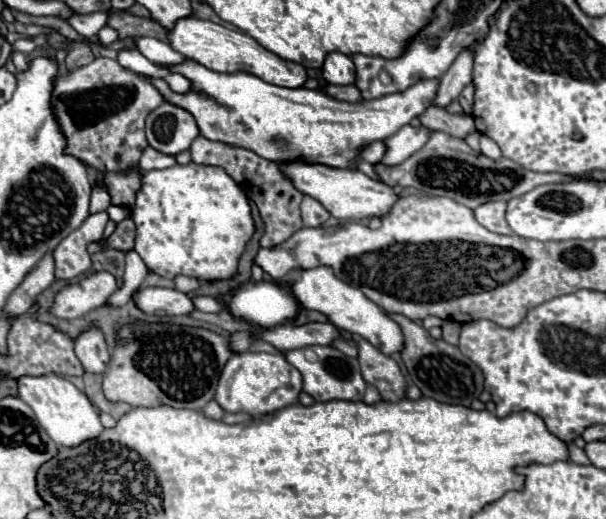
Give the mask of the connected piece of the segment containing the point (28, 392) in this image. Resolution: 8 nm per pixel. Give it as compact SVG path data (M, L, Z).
M51 373L41 377L21 377L17 379L17 383L19 397L35 411L37 421L57 445L79 447L79 443L95 439L95 435L103 433L103 425L99 421L99 415L95 413L95 407L91 405L87 395L81 393L69 379Z

